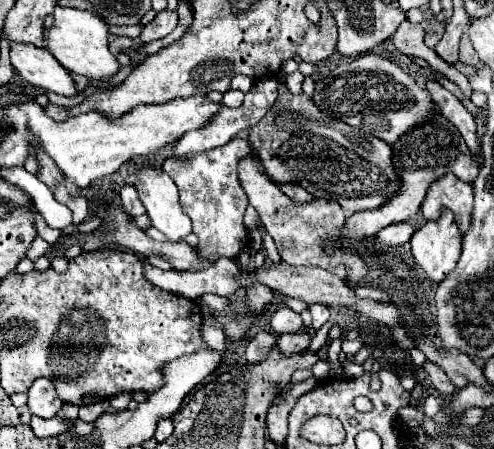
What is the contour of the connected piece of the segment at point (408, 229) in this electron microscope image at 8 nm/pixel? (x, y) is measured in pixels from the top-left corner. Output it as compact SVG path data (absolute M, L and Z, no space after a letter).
M413 220L391 224L391 226L383 228L383 230L377 234L377 240L371 244L371 248L373 248L373 250L383 250L383 248L393 248L393 246L405 244L405 242L411 240L411 236L413 236L415 230L417 230L417 226L415 226Z

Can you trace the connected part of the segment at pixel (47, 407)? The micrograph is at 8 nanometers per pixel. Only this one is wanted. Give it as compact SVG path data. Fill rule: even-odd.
M39 378L35 384L29 388L29 402L27 402L31 414L39 418L53 418L63 406L63 400L59 400L53 382Z

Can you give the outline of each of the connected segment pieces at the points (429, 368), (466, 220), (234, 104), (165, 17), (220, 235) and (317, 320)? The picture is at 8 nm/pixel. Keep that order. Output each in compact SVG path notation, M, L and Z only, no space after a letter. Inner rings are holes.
M425 362L425 364L423 364L421 368L417 368L415 372L427 374L427 376L431 378L431 384L435 386L435 390L437 390L441 396L449 396L449 394L455 394L455 392L457 392L457 388L449 382L447 374L445 374L439 366L435 366L433 362Z
M445 174L437 182L433 182L421 206L421 212L425 220L437 220L443 208L449 208L455 214L457 226L461 228L461 232L467 232L471 224L471 210L473 210L471 184L461 182L453 174Z
M227 90L223 94L223 106L227 108L239 108L243 103L245 94L239 90Z
M163 10L155 16L155 20L151 24L147 24L139 36L139 40L143 44L149 44L153 40L161 40L165 38L173 28L177 26L177 12L169 12L169 10Z
M233 138L225 146L183 158L171 156L163 162L163 170L175 180L181 194L181 208L191 218L193 232L199 238L195 248L205 256L205 260L217 262L221 256L235 260L249 240L248 230L243 224L249 201L237 176L237 160L243 160L245 156L257 158L247 140Z
M311 304L309 306L309 312L311 312L311 318L313 318L313 328L319 330L327 320L329 320L329 308L323 306L323 304Z

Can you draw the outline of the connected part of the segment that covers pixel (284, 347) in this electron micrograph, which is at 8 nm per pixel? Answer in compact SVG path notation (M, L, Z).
M299 332L299 334L281 334L277 338L277 350L285 356L295 356L295 354L301 354L305 352L305 348L309 346L311 342L311 336L307 332Z

